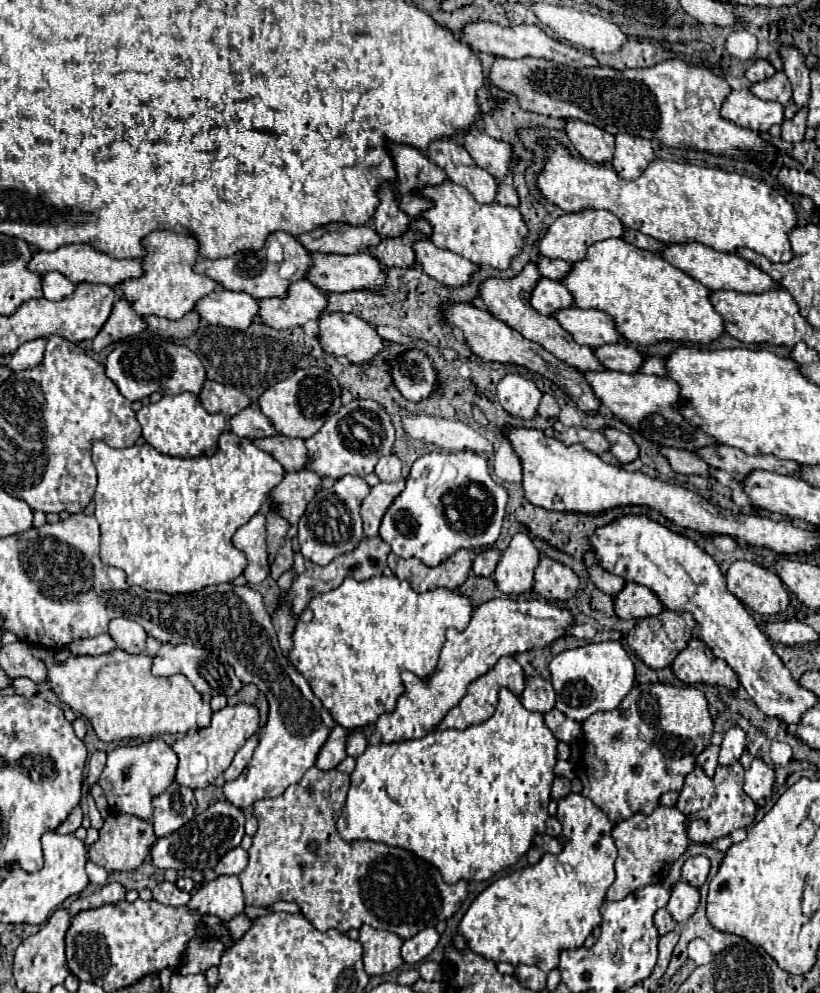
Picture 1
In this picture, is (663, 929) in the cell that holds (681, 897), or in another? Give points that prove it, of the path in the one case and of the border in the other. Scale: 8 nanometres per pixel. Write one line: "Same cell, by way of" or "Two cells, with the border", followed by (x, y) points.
Two cells, with the border (666, 908), (666, 910), (668, 910), (668, 912), (670, 912), (670, 914), (672, 915), (672, 918), (676, 920), (676, 922), (679, 925)

